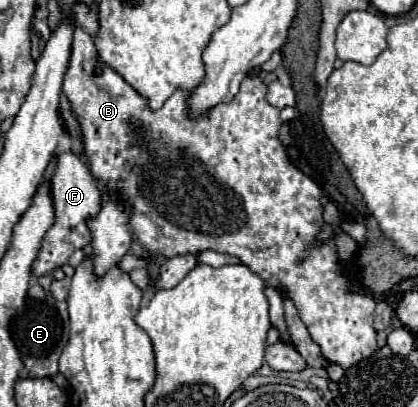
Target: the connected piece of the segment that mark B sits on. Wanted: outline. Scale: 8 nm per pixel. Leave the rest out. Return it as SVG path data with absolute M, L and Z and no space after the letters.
M77 26L69 68L63 78L63 92L81 124L93 176L101 188L121 192L125 204L131 206L133 216L129 226L143 248L167 258L197 254L203 250L237 256L269 286L287 292L313 342L319 344L325 360L349 368L361 358L375 354L375 300L351 292L347 274L337 258L335 238L323 242L317 240L317 234L325 226L321 206L323 192L309 176L289 162L285 146L279 140L279 108L267 102L267 86L259 76L247 76L241 82L239 94L229 104L215 106L207 118L189 120L185 116L185 98L189 94L185 90L177 90L161 110L153 112L147 108L143 96L139 96L115 70L101 62L93 38Z

